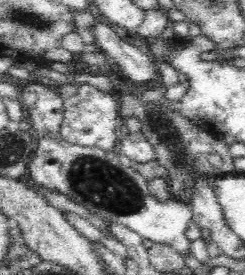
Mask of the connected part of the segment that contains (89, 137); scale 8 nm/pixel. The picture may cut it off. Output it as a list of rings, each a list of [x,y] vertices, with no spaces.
[[[81,83],[76,96],[66,102],[65,115],[61,123],[61,137],[69,143],[82,145],[83,147],[97,147],[103,151],[114,151],[119,148],[119,126],[120,116],[117,99],[113,95],[96,89],[93,85]]]

